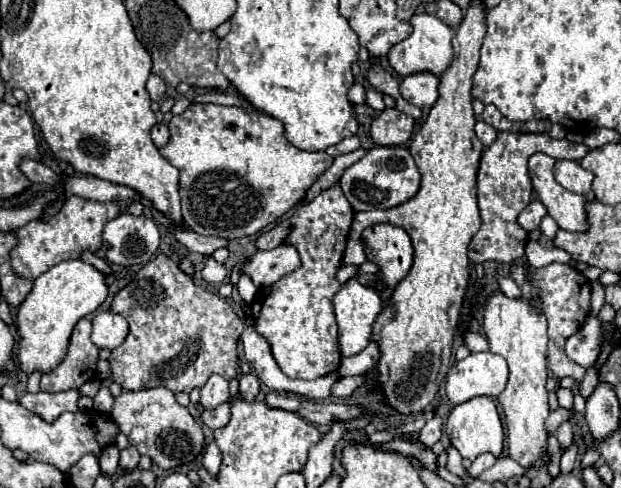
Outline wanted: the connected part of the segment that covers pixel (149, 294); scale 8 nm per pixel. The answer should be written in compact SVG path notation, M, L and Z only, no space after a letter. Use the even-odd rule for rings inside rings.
M156 254L148 264L144 264L136 276L124 286L112 300L110 310L128 320L130 332L126 342L110 352L112 380L124 390L144 390L164 386L178 392L190 392L192 388L202 388L210 374L220 374L226 380L232 380L238 370L238 338L244 330L244 320L236 314L232 304L216 294L206 292L196 286L190 276L186 276L178 264L166 256Z

